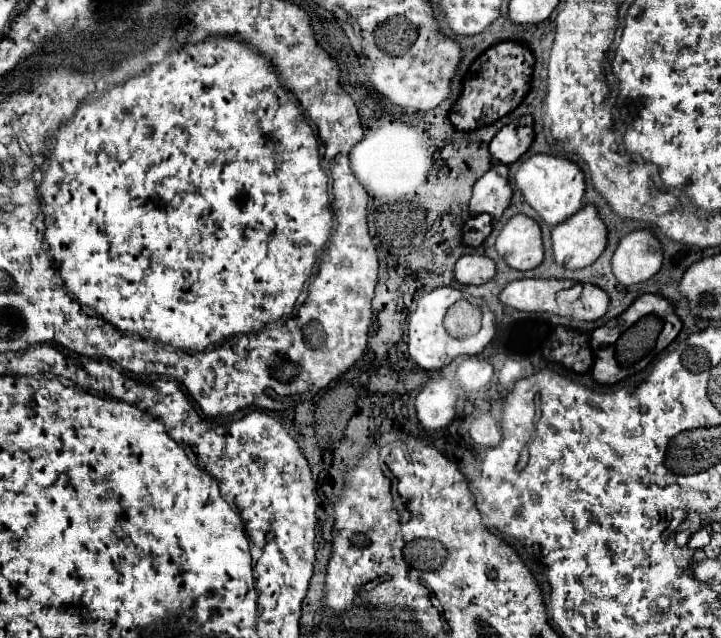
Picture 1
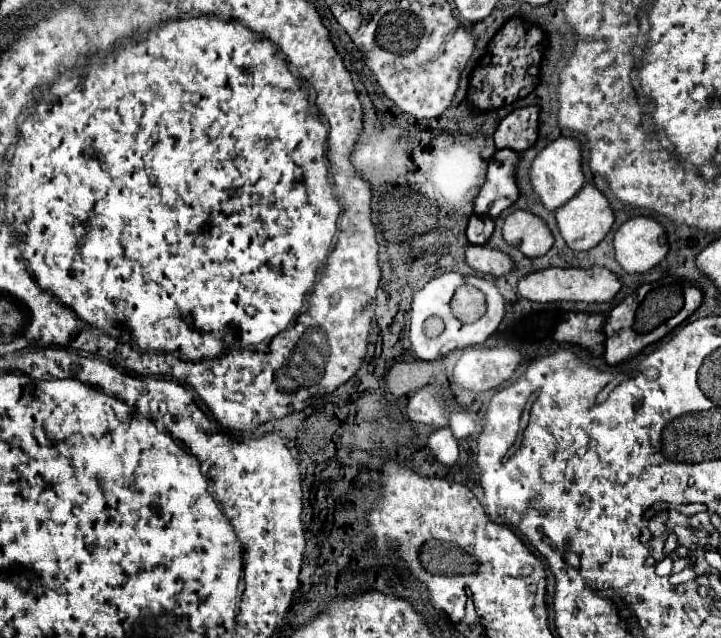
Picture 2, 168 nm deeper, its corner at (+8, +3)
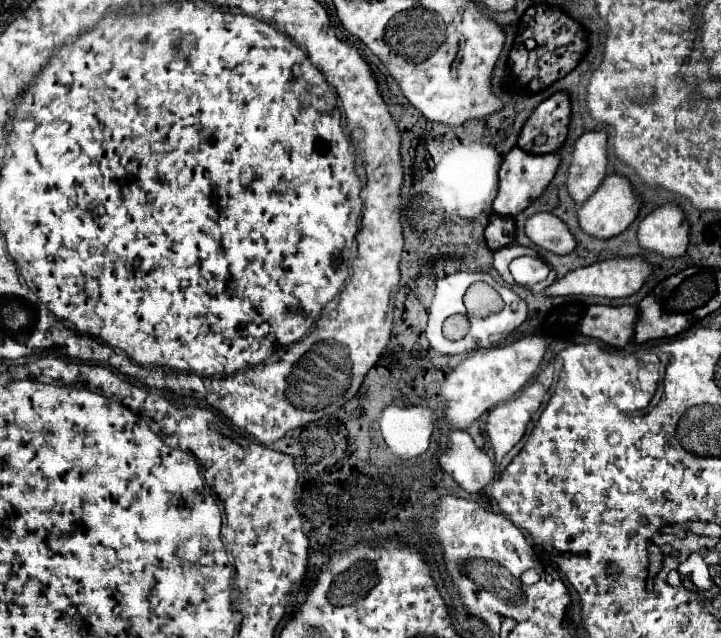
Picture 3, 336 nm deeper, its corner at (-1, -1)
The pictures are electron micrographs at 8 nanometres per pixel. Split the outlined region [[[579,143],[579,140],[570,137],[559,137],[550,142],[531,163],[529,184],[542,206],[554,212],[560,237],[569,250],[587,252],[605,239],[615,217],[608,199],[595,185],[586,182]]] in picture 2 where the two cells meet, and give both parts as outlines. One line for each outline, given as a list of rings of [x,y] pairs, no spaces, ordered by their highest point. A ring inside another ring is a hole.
[[[559,137],[543,148],[529,167],[529,184],[539,202],[548,211],[555,212],[586,185],[586,176],[581,168],[582,148],[579,143],[576,138]]]
[[[591,182],[579,190],[571,200],[554,212],[556,225],[562,241],[565,241],[569,250],[587,252],[605,239],[615,221],[610,202]]]

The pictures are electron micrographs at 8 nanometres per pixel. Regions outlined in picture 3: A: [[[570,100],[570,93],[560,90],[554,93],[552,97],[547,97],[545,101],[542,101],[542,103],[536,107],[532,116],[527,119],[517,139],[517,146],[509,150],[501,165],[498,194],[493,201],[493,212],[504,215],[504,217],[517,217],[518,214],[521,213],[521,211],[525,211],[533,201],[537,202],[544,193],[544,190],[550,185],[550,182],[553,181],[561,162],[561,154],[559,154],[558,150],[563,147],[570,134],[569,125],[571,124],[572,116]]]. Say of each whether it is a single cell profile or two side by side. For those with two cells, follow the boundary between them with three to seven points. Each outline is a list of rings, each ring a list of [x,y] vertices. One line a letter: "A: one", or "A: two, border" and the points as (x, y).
A: two, border (516, 146), (527, 152), (538, 154), (557, 152)

